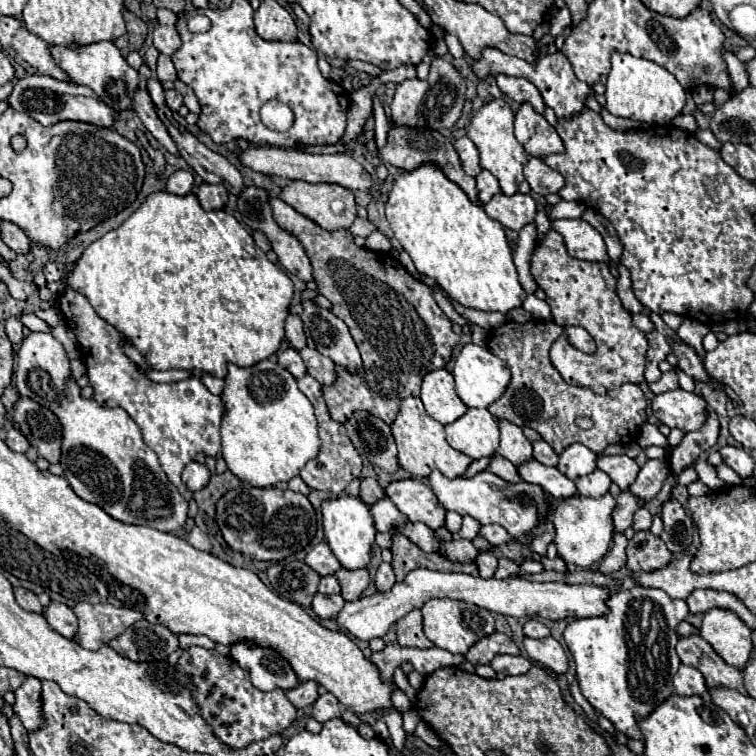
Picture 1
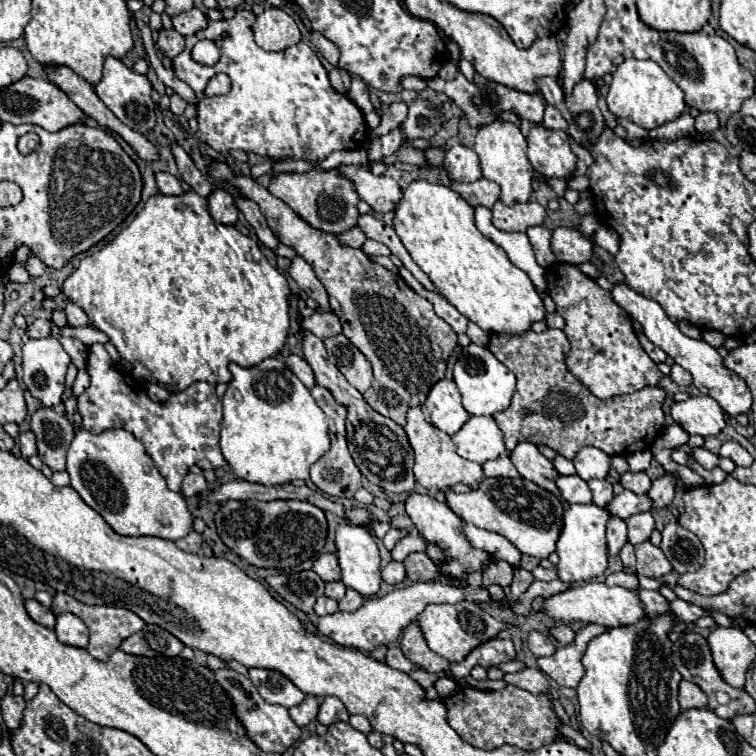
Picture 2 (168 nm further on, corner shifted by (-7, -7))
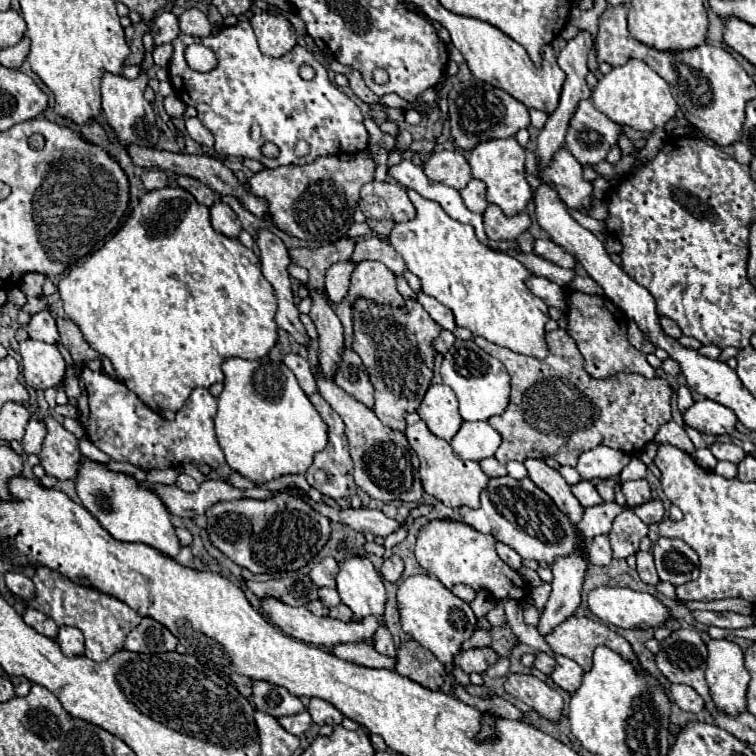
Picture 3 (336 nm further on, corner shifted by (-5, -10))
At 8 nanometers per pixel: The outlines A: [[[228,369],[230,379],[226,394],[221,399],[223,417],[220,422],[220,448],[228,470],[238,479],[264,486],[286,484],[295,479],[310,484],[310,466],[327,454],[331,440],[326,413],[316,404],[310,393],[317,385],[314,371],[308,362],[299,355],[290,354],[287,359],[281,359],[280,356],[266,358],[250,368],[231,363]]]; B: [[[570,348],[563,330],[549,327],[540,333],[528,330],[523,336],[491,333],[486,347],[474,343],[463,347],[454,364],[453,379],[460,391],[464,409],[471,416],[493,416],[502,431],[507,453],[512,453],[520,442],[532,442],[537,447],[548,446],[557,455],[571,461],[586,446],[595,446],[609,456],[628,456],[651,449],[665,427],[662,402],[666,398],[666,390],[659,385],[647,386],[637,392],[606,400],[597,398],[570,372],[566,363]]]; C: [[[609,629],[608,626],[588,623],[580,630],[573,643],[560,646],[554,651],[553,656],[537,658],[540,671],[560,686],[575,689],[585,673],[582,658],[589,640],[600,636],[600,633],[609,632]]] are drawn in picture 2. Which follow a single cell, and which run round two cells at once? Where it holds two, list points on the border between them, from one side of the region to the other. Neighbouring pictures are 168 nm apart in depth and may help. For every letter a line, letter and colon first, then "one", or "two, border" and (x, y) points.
A: two, border (284, 359), (285, 365), (309, 390)
B: two, border (484, 347), (487, 347), (512, 372), (516, 379), (510, 403), (504, 409), (492, 415)
C: one

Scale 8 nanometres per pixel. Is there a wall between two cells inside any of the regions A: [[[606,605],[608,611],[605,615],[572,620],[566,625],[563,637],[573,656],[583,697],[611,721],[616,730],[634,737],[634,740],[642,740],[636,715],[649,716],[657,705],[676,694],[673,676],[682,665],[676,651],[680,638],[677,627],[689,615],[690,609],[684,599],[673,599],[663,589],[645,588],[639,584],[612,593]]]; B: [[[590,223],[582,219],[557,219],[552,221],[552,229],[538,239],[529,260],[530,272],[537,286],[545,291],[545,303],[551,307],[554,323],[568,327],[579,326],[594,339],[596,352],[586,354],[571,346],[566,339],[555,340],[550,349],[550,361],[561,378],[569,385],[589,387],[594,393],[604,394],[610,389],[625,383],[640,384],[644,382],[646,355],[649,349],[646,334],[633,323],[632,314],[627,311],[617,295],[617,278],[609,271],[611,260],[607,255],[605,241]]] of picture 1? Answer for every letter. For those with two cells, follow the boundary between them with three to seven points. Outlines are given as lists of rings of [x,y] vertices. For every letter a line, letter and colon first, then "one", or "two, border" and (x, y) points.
A: one
B: two, border (552, 228), (561, 235), (566, 250), (571, 256), (582, 260), (609, 263)

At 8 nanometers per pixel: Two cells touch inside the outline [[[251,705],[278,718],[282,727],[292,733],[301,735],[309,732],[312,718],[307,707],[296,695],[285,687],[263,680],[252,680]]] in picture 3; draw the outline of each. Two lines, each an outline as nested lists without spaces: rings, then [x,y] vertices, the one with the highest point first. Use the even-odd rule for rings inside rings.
[[[252,680],[251,686],[252,696],[249,699],[251,705],[269,713],[272,717],[296,715],[307,710],[307,707],[302,705],[302,701],[285,687],[263,680]]]
[[[308,710],[301,711],[296,713],[296,715],[286,715],[283,717],[279,717],[278,721],[282,724],[282,727],[292,733],[292,735],[301,735],[302,733],[309,732],[309,728],[311,727],[312,718],[310,717],[310,713]]]

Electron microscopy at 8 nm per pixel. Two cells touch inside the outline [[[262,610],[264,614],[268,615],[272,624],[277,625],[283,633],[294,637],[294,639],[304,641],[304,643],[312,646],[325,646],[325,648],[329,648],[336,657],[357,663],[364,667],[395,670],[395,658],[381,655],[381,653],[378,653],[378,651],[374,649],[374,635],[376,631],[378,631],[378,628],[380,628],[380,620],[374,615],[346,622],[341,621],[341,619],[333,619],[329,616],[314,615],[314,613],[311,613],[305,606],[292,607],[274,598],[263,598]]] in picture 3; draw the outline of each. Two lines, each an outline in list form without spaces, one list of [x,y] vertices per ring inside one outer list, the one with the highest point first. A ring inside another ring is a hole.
[[[263,598],[262,610],[264,614],[268,615],[271,623],[277,625],[286,635],[312,646],[325,646],[329,649],[338,644],[367,643],[367,645],[373,645],[374,635],[380,628],[380,620],[374,615],[346,622],[329,616],[314,615],[305,606],[292,607],[274,598]]]
[[[367,643],[338,644],[330,650],[336,657],[364,667],[395,670],[395,658],[381,655],[373,645]]]

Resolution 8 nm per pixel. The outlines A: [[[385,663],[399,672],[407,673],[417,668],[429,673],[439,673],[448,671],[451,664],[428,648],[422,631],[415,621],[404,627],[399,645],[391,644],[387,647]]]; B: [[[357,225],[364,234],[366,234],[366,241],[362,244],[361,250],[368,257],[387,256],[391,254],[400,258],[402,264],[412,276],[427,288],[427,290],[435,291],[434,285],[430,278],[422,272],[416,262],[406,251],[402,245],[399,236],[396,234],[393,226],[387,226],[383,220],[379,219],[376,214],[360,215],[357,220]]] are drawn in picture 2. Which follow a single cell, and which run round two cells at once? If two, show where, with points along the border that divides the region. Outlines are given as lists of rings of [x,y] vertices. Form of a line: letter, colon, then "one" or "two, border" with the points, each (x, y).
A: two, border (399, 645), (398, 647), (401, 651), (417, 667)
B: two, border (367, 239), (381, 241), (391, 253)

